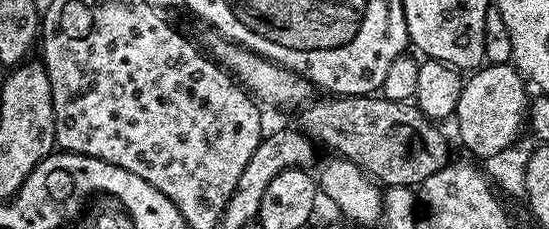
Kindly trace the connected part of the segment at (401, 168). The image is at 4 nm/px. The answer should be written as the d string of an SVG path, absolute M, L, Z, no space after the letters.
M380 94L333 96L325 99L329 100L314 99L304 105L296 113L296 116L298 115L295 121L296 127L320 147L322 144L323 147L333 151L330 153L359 165L364 172L382 185L391 188L420 186L427 178L431 178L431 174L443 170L446 164L450 163L449 144L445 141L444 134L437 129L440 127L434 121L427 119L417 109L416 103L408 100L389 100Z

